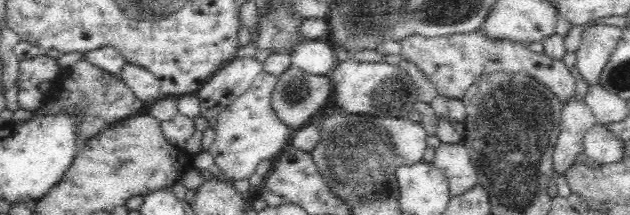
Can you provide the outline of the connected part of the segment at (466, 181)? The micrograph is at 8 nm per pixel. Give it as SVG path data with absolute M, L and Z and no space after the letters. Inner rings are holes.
M442 143L435 149L432 161L449 181L451 198L462 195L478 185L478 175L463 143Z

